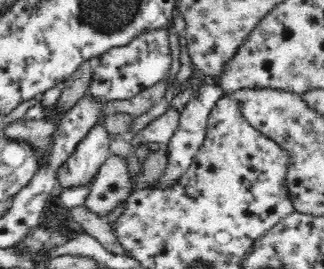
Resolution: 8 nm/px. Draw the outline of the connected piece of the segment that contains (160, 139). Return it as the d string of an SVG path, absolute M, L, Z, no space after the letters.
M171 107L162 116L152 120L135 138L129 140L134 147L147 145L150 142L167 144L179 126L181 112Z

